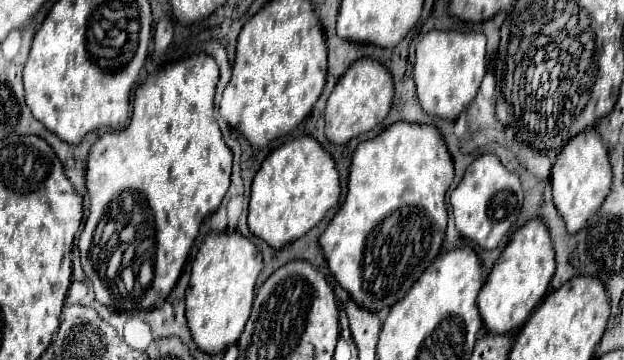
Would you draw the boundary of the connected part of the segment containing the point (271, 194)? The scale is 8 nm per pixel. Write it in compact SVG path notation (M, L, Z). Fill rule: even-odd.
M301 135L277 147L257 171L251 185L249 229L271 247L279 249L311 231L341 195L339 171L333 157L311 135Z

